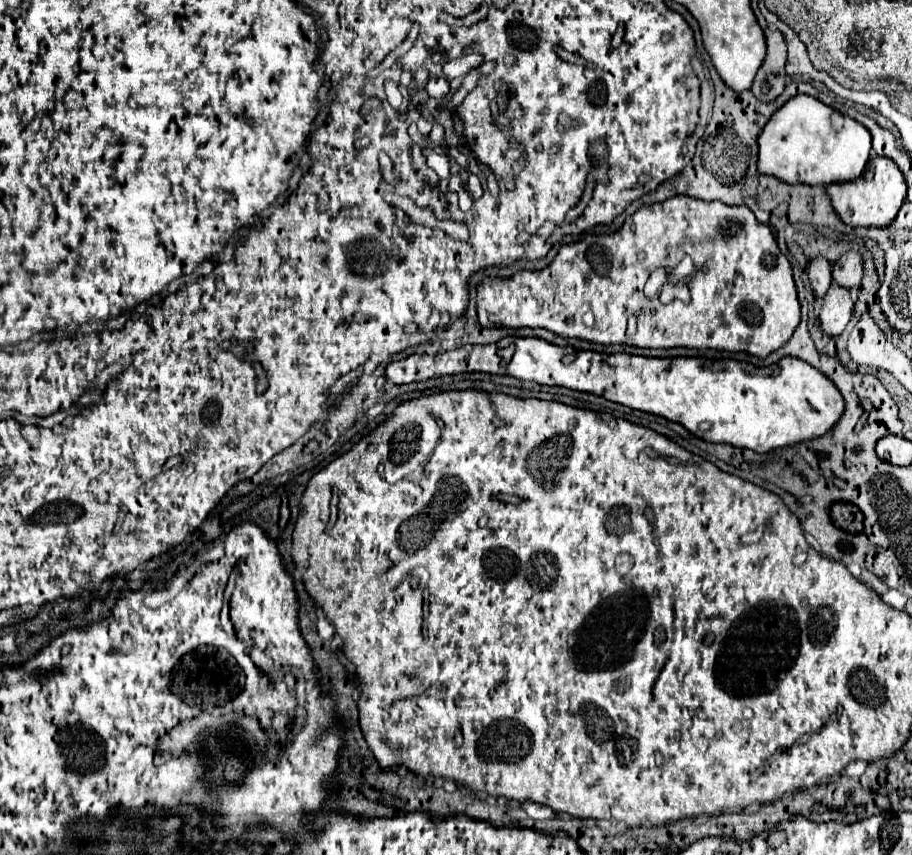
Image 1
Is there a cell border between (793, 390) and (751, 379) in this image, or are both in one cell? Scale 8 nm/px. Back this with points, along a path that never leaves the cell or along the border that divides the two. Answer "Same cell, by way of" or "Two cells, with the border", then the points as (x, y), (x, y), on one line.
Same cell, by way of (772, 388)

